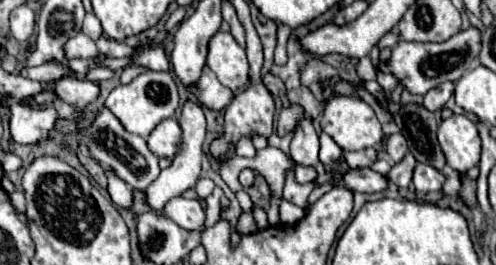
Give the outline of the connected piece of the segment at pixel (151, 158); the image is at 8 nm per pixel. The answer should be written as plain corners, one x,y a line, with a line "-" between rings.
102,107
86,127
76,127
72,131
72,139
76,141
76,145
86,147
88,155
94,161
98,161
102,167
110,167
122,181
126,181
136,191
144,191
160,175
158,157
148,149
146,141
140,135
128,133
110,109

